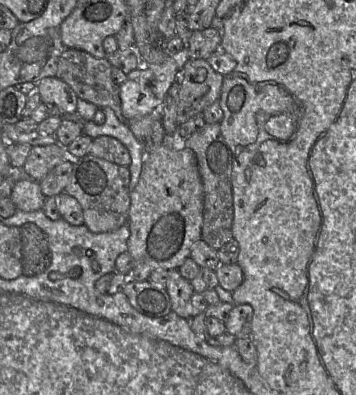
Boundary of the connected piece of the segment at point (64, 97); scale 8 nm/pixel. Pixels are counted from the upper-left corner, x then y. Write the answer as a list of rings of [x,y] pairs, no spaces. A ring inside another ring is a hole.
[[[45,77],[36,83],[36,88],[42,102],[57,106],[64,114],[77,112],[77,95],[59,78]]]

